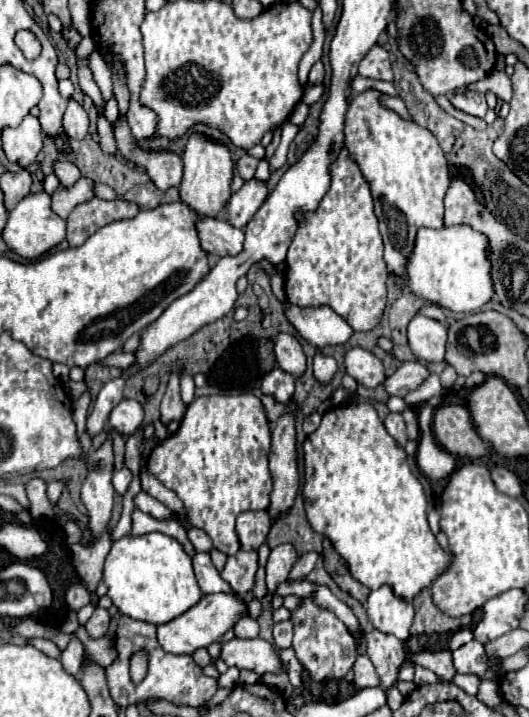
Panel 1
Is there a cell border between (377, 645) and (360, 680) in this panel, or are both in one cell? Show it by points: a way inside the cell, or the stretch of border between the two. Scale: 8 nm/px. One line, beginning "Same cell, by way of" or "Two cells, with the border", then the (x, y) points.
Two cells, with the border (367, 653), (368, 658), (370, 658), (372, 664), (374, 665), (374, 668), (376, 668), (376, 672), (378, 673), (378, 678), (380, 679), (379, 687)

